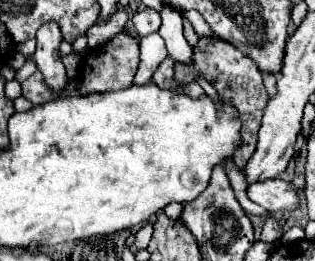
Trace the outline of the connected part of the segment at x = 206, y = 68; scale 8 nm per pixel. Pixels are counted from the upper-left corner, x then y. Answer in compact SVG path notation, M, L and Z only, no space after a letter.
M200 38L200 42L194 48L194 64L192 66L184 66L184 64L176 64L176 82L180 84L188 84L194 80L194 74L198 72L200 76L204 76L220 94L220 98L234 102L234 106L238 108L240 120L242 120L242 138L244 138L244 146L240 146L240 150L236 150L234 154L234 164L238 168L244 168L248 158L252 156L256 142L258 142L258 130L260 130L260 120L262 120L262 110L264 110L264 102L268 102L268 92L264 90L262 84L262 74L256 66L256 62L252 58L248 58L246 54L242 54L236 46L218 40L218 38Z

